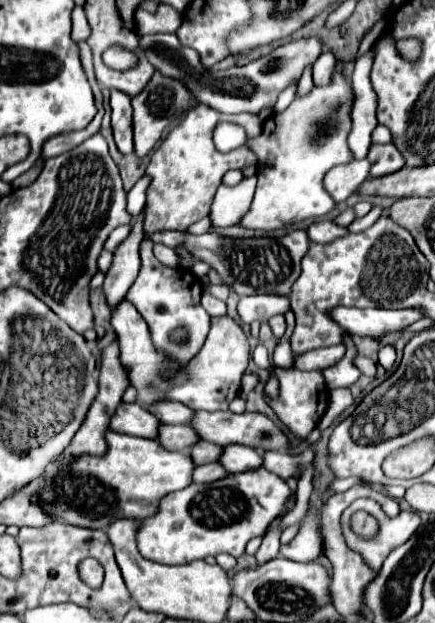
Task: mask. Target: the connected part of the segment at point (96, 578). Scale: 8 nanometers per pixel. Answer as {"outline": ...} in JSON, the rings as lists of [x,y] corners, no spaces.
{"outline":[[[92,560],[92,562],[84,562],[82,568],[90,568],[90,586],[98,588],[102,584],[102,580],[104,580],[104,568],[102,568],[102,564],[98,564],[98,562]]]}

